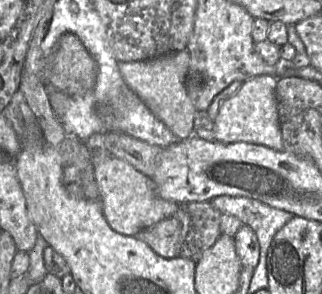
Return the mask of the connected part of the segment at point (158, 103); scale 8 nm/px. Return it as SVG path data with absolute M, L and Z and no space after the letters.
M186 48L150 60L118 62L119 72L129 88L179 140L193 135L197 112L185 85L189 63L190 55Z

